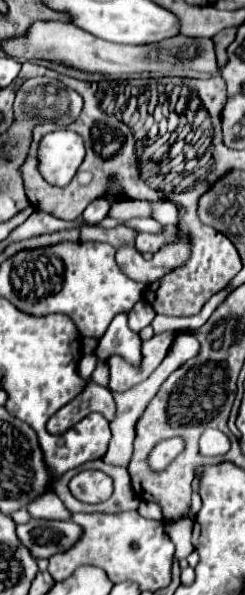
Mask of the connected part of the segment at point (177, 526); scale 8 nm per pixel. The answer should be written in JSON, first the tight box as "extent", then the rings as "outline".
{"extent":[164,518,193,560],"outline":[[[185,518],[178,521],[167,522],[164,524],[164,527],[168,536],[171,536],[171,540],[173,540],[175,546],[177,546],[175,556],[177,556],[179,560],[181,560],[181,558],[187,558],[187,556],[193,552],[193,544],[191,544],[193,520]]]}

